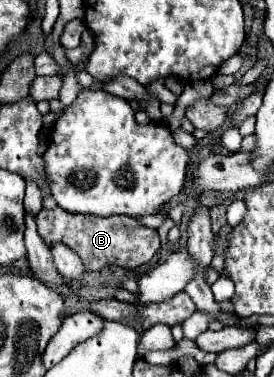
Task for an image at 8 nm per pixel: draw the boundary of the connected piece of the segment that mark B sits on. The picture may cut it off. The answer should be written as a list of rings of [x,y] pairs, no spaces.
[[[42,208],[36,216],[40,236],[46,242],[64,242],[70,246],[84,262],[86,270],[100,270],[106,264],[118,264],[118,266],[128,266],[136,268],[146,264],[156,250],[160,248],[160,238],[158,232],[152,228],[146,228],[138,224],[136,218],[130,216],[86,216],[86,214],[68,214],[62,208]]]

